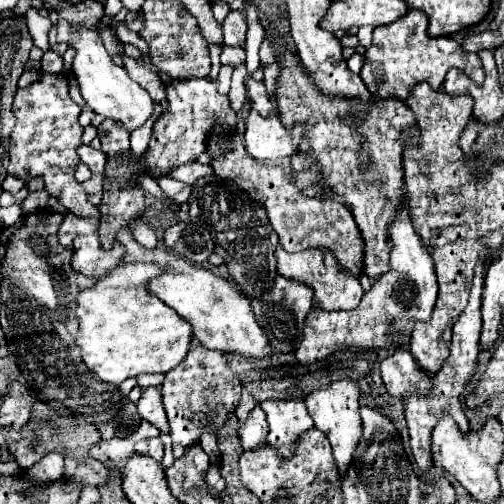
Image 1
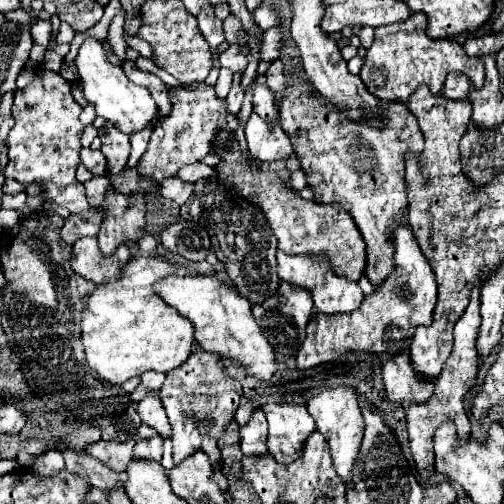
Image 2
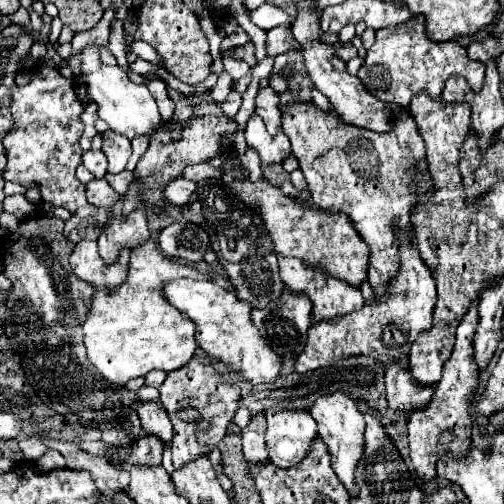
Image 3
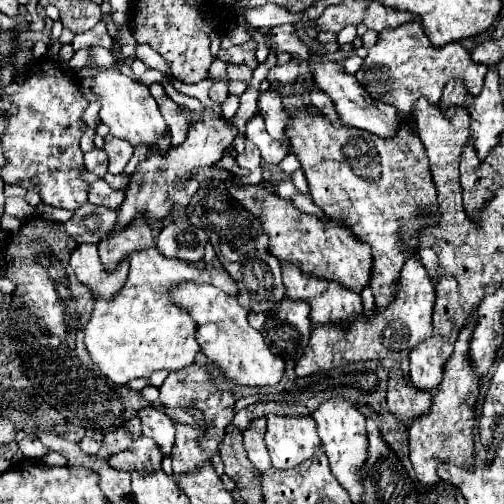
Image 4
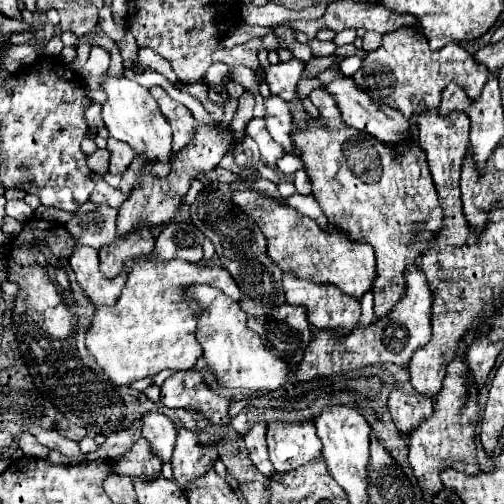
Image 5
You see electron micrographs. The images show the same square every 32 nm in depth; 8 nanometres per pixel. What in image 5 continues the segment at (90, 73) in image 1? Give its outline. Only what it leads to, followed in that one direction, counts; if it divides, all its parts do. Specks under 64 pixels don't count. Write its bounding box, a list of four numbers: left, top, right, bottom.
[102,76,172,178]

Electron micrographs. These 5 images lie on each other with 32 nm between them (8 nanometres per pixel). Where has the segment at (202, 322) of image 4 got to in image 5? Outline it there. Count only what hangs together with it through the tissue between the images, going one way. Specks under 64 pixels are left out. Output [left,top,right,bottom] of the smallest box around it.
[186,286,290,392]

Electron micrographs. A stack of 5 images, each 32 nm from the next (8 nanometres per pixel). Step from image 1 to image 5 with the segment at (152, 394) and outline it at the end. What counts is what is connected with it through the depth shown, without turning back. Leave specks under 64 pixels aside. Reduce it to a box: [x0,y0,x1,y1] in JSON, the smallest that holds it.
[142,412,176,462]

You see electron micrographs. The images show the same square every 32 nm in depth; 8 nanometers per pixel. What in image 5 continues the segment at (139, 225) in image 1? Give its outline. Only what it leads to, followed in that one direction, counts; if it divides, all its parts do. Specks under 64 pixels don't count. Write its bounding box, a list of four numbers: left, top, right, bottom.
[86,258,242,384]

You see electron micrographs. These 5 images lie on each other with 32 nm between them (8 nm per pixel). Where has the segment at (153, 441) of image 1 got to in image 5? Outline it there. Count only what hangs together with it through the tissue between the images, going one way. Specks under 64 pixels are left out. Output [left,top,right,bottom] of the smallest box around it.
[114,438,160,480]

